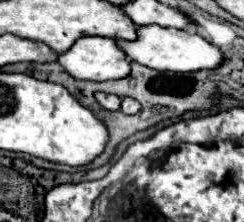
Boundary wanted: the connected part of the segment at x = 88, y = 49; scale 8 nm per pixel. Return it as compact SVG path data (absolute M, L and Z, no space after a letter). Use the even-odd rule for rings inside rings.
M85 36L83 40L77 40L69 52L59 56L59 64L77 80L119 80L131 74L131 60L125 58L125 52L113 38Z

